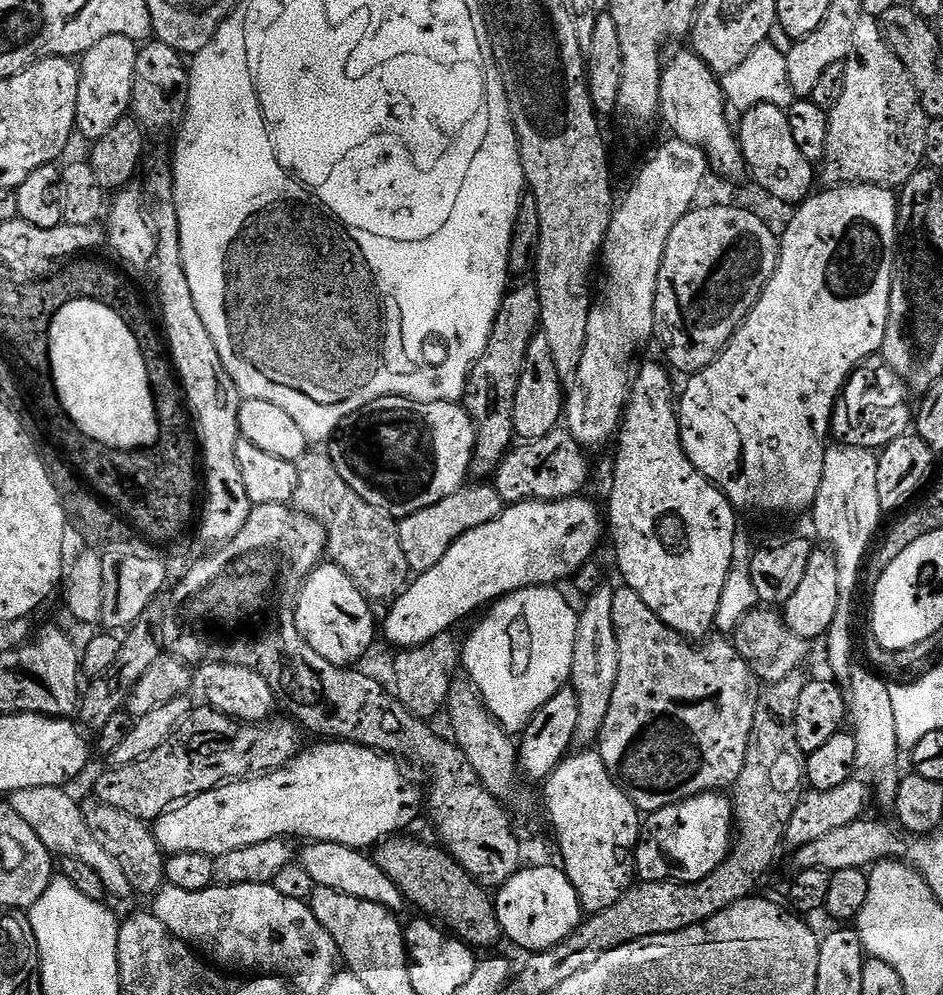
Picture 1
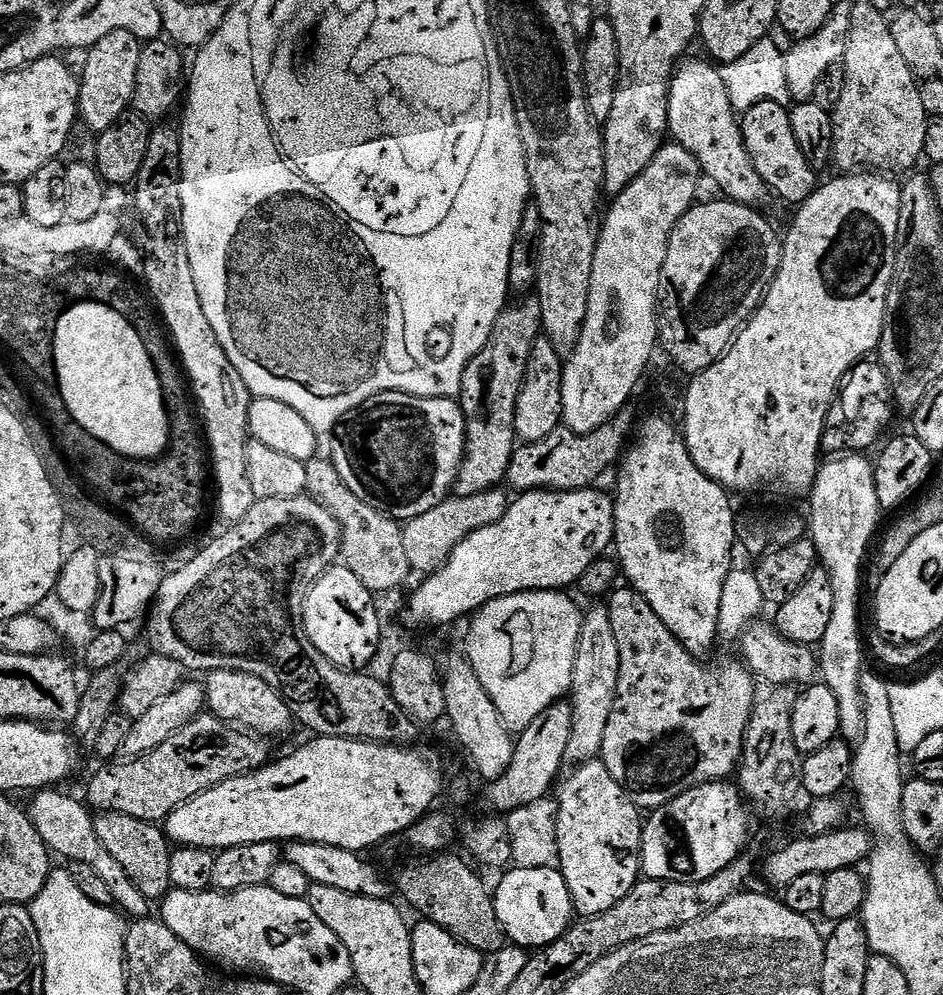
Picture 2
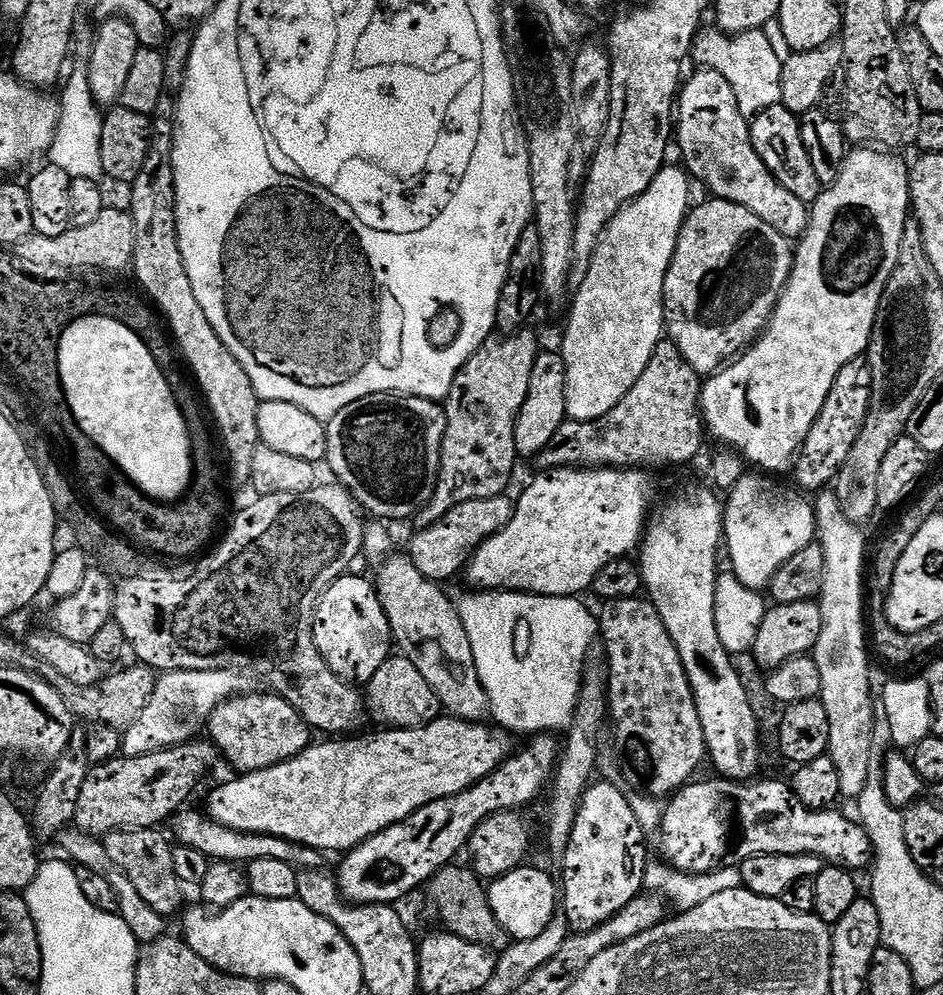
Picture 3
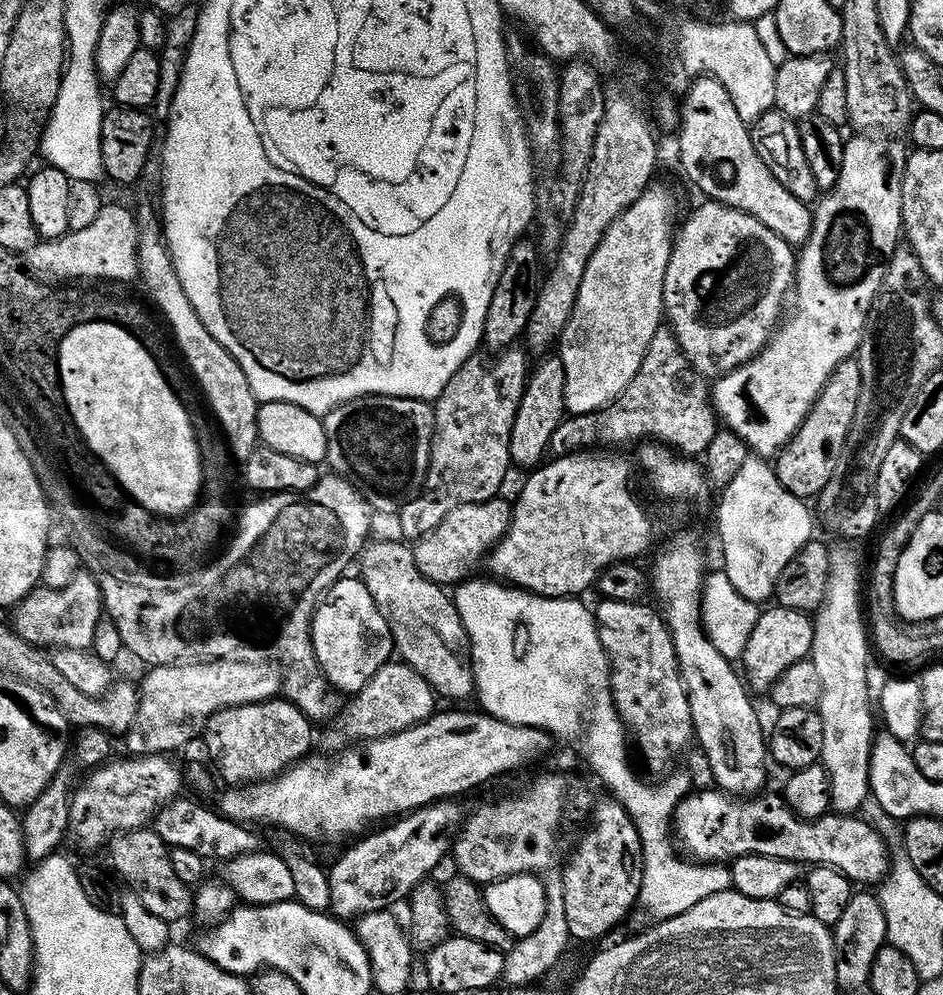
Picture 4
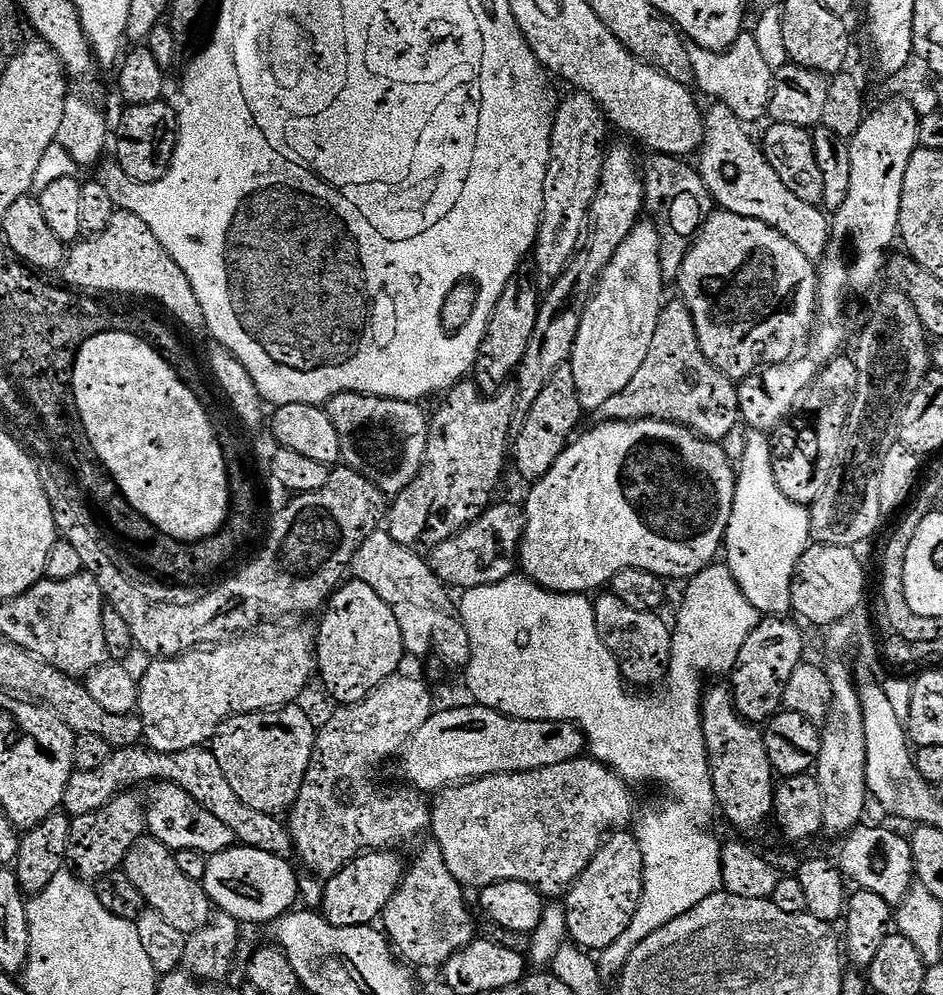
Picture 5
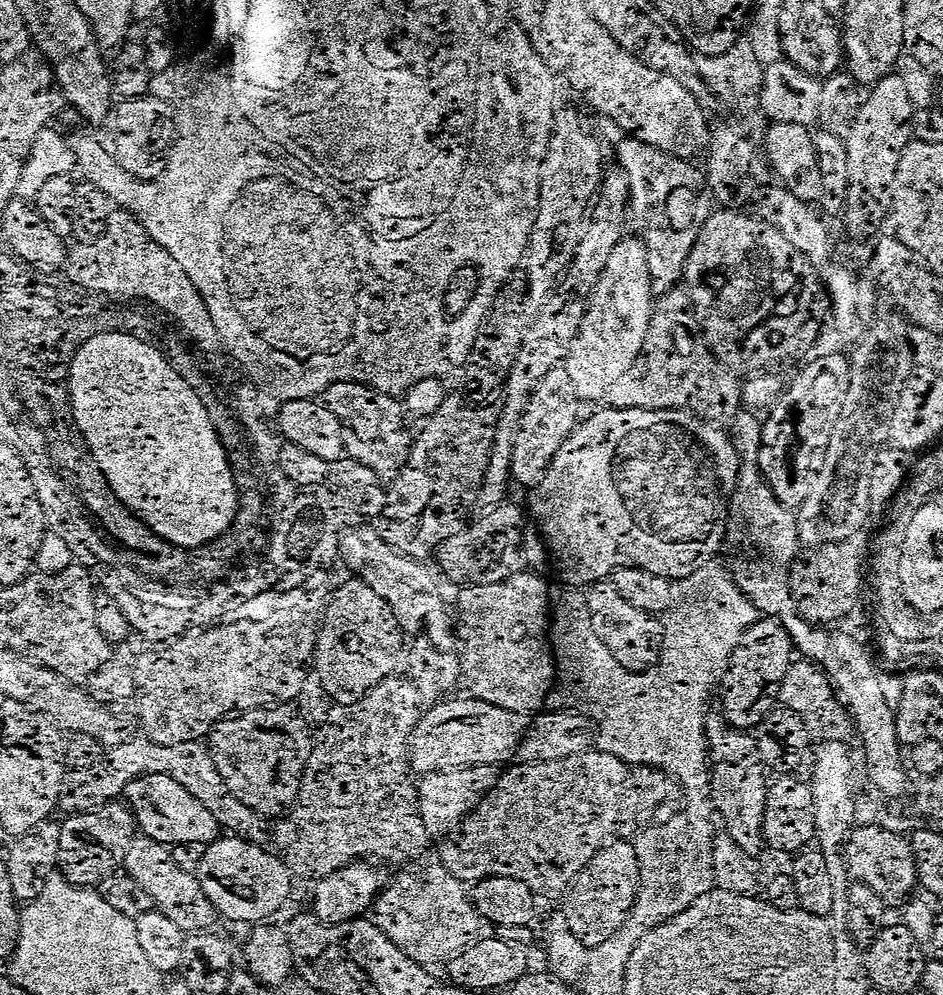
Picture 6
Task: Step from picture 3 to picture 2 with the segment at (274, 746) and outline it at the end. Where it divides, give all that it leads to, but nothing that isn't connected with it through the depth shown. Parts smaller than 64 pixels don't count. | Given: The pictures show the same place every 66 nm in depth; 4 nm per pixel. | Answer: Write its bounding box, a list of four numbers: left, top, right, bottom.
[206,668,294,736]

